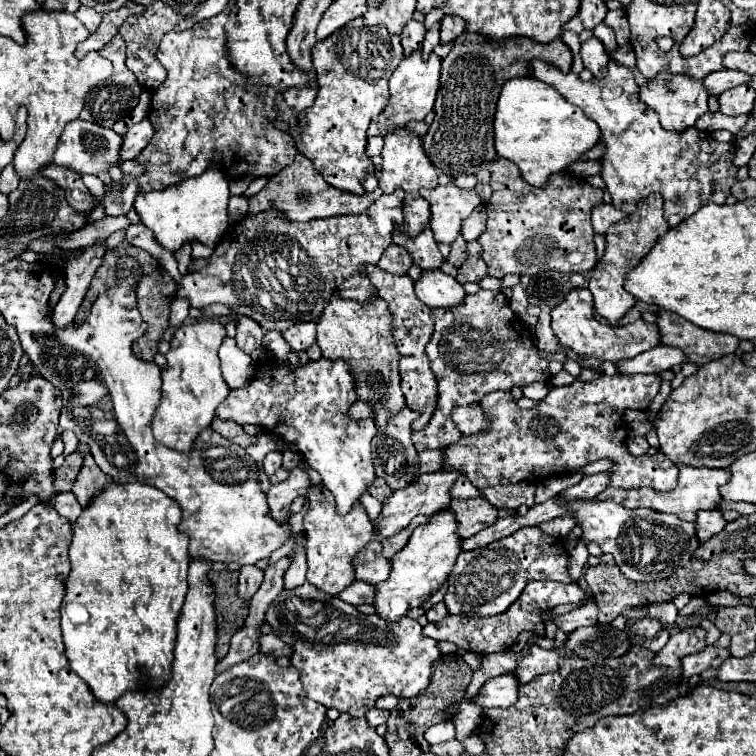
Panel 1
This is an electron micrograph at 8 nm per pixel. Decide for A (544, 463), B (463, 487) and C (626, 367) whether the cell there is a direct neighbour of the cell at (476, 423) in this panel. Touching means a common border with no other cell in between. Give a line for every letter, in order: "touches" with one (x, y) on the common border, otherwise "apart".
A: touches (486, 425)
B: apart
C: apart

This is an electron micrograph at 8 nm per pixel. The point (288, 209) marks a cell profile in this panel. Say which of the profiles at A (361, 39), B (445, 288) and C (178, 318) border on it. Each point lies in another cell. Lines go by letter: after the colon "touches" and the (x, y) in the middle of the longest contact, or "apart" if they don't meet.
A: touches (325, 179)
B: apart
C: apart

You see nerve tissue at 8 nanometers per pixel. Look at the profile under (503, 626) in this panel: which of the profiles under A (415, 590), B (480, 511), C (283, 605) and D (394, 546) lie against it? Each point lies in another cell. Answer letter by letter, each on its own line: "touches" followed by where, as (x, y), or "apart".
A: apart
B: apart
C: touches (428, 635)
D: apart

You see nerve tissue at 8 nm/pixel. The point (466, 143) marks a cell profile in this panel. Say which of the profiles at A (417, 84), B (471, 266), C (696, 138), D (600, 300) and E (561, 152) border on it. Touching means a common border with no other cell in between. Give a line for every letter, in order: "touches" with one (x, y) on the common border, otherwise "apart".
A: touches (439, 84)
B: apart
C: touches (549, 65)
D: apart
E: touches (495, 110)

